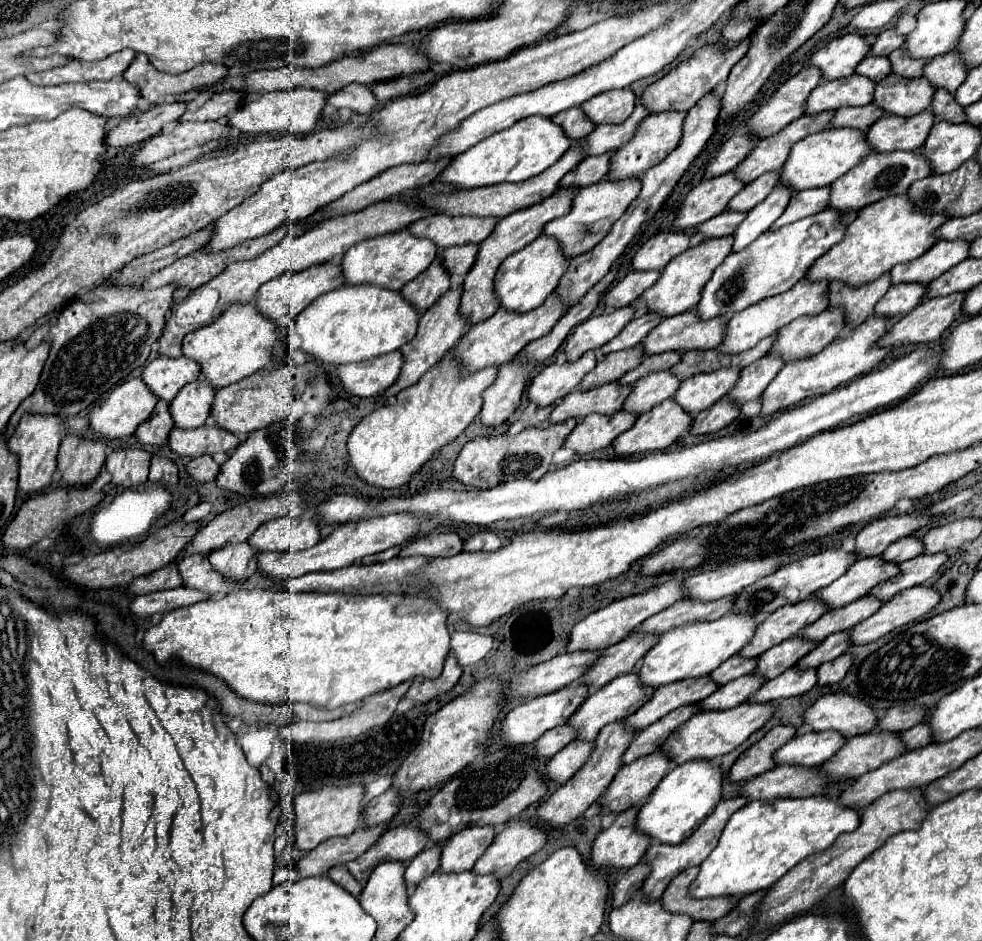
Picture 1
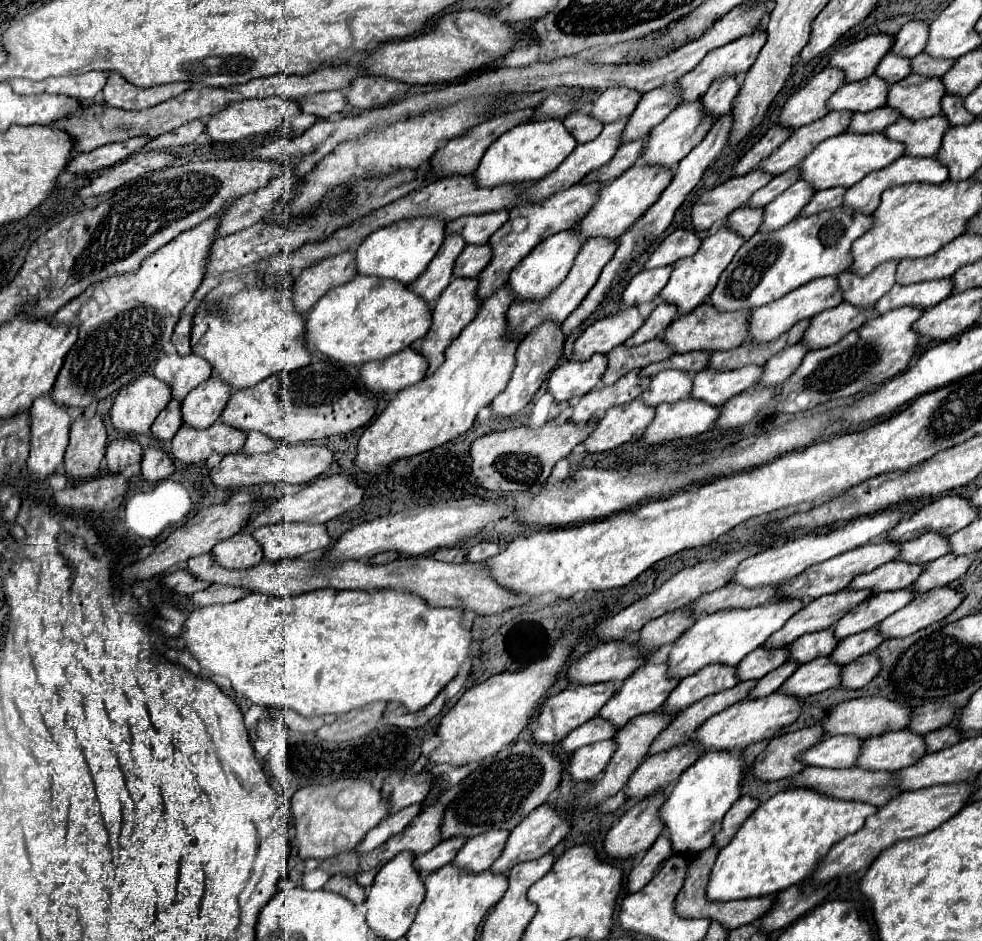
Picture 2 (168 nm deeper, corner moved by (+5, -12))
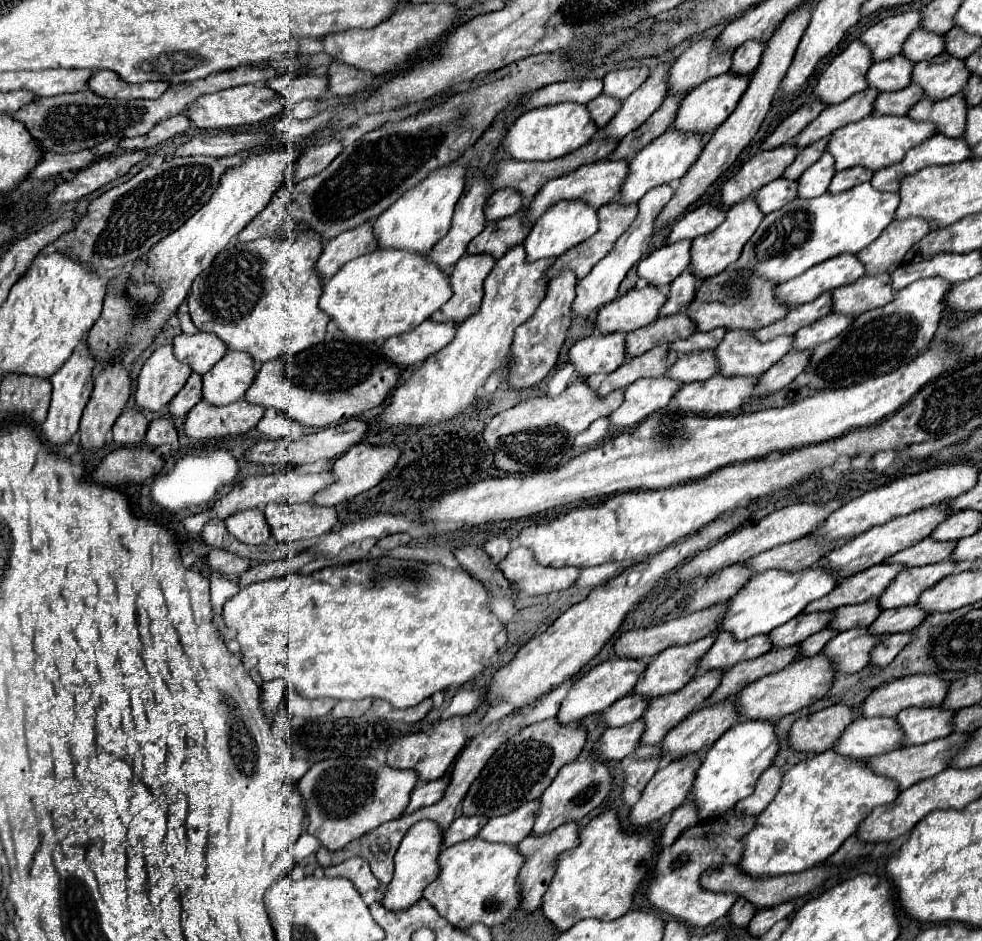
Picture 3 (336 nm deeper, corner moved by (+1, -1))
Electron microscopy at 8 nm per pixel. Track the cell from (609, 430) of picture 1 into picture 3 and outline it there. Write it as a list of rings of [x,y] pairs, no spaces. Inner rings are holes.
[[[669,377],[635,381],[625,389],[625,401],[621,403],[621,407],[609,415],[611,425],[635,427],[651,413],[667,407],[679,387],[681,383],[671,381]]]

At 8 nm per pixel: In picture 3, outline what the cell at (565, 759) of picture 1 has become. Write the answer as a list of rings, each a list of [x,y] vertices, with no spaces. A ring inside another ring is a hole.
[[[633,721],[629,725],[623,725],[623,727],[609,727],[603,737],[601,737],[601,743],[599,743],[599,757],[603,757],[605,761],[611,761],[611,759],[617,759],[621,761],[623,757],[635,753],[641,745],[641,735],[643,735],[643,721]]]

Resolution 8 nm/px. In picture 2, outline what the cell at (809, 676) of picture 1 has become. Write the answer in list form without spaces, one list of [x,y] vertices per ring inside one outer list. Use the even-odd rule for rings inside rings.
[[[827,656],[815,658],[803,666],[799,666],[793,676],[785,680],[785,684],[777,690],[781,694],[789,694],[793,698],[807,698],[819,694],[823,690],[839,686],[841,666],[833,664]]]

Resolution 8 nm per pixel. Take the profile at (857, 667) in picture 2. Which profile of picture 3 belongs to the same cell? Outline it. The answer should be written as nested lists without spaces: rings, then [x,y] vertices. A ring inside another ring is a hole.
[[[907,631],[907,633],[895,633],[895,635],[887,635],[875,649],[873,649],[873,655],[871,655],[871,665],[877,665],[877,667],[885,667],[889,665],[897,653],[909,645],[913,639],[913,633]]]

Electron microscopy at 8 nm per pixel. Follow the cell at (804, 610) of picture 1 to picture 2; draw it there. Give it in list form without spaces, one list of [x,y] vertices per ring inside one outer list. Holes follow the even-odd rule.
[[[841,590],[837,594],[829,594],[823,598],[813,600],[811,604],[803,606],[797,614],[793,614],[781,630],[769,636],[769,640],[763,644],[765,650],[775,650],[783,648],[791,642],[795,642],[803,634],[819,632],[831,628],[839,618],[843,618],[849,610],[853,610],[857,604],[861,604],[869,596],[867,590],[863,592],[851,592],[851,590]]]

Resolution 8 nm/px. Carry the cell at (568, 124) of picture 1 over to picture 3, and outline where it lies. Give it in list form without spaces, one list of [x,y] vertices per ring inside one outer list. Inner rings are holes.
[[[603,93],[603,95],[595,97],[593,101],[589,101],[587,109],[589,109],[593,121],[597,123],[597,127],[603,129],[615,117],[615,113],[621,109],[621,101],[615,101],[613,97],[605,97],[605,93]]]

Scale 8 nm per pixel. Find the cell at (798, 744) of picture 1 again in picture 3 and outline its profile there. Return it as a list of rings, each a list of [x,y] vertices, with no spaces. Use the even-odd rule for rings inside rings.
[[[859,717],[855,719],[833,751],[855,759],[871,759],[875,755],[883,755],[895,751],[903,745],[903,729],[895,719],[887,717]]]

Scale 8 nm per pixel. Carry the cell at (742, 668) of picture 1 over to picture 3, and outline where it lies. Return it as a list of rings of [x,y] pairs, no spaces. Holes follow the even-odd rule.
[[[835,611],[803,613],[795,619],[787,621],[787,625],[779,625],[779,629],[773,629],[769,633],[769,637],[773,641],[773,649],[791,647],[791,645],[797,645],[797,643],[805,641],[809,635],[825,629],[831,623],[833,617],[835,617]]]

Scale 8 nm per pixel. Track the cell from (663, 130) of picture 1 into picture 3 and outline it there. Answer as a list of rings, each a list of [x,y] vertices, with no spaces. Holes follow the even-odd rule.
[[[723,73],[719,77],[713,77],[711,81],[705,81],[703,85],[695,87],[683,99],[673,127],[679,131],[685,131],[685,133],[687,131],[689,133],[711,133],[711,131],[715,131],[735,111],[741,95],[747,91],[751,75],[753,73],[747,73],[743,77],[735,77],[735,73]]]

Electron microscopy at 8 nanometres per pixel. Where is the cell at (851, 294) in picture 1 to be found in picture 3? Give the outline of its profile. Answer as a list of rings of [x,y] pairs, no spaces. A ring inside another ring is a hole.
[[[911,217],[911,221],[893,221],[883,235],[879,235],[875,243],[865,247],[857,257],[865,265],[867,275],[885,273],[893,263],[901,263],[909,247],[931,231],[931,225],[919,217]]]

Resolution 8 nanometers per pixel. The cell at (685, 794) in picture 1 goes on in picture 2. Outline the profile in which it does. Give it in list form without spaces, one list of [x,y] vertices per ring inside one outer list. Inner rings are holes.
[[[707,752],[679,776],[677,784],[673,786],[663,806],[659,808],[659,820],[665,826],[665,834],[671,840],[673,852],[693,856],[711,846],[713,836],[721,828],[725,812],[739,798],[741,780],[743,780],[741,754],[731,752]]]

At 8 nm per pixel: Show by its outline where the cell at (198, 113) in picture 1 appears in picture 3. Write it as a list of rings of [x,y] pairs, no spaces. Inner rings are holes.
[[[185,113],[181,115],[175,115],[171,119],[165,119],[165,121],[159,121],[159,125],[155,125],[149,133],[141,135],[141,137],[133,137],[133,139],[121,139],[119,147],[121,149],[131,149],[131,151],[137,151],[137,149],[149,149],[177,133],[183,133],[185,129],[189,127],[189,119]]]

